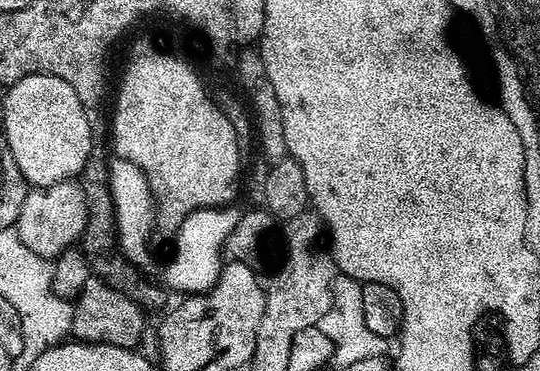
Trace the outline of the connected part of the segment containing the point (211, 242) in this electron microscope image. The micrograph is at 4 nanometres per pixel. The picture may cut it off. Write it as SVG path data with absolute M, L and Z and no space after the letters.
M215 206L194 210L190 216L184 218L182 224L177 227L174 239L176 248L166 268L165 287L169 291L172 289L190 296L195 293L207 293L220 275L224 263L224 242L234 230L240 216L241 211L234 209L234 206Z

